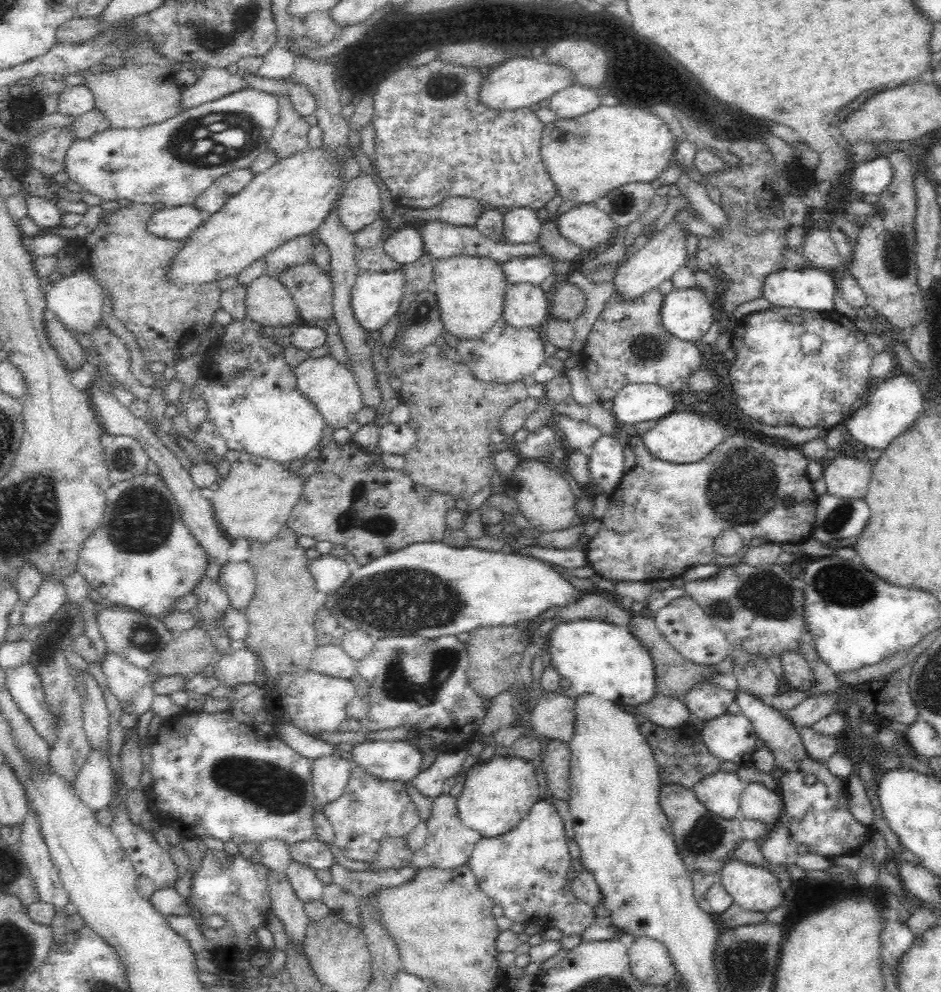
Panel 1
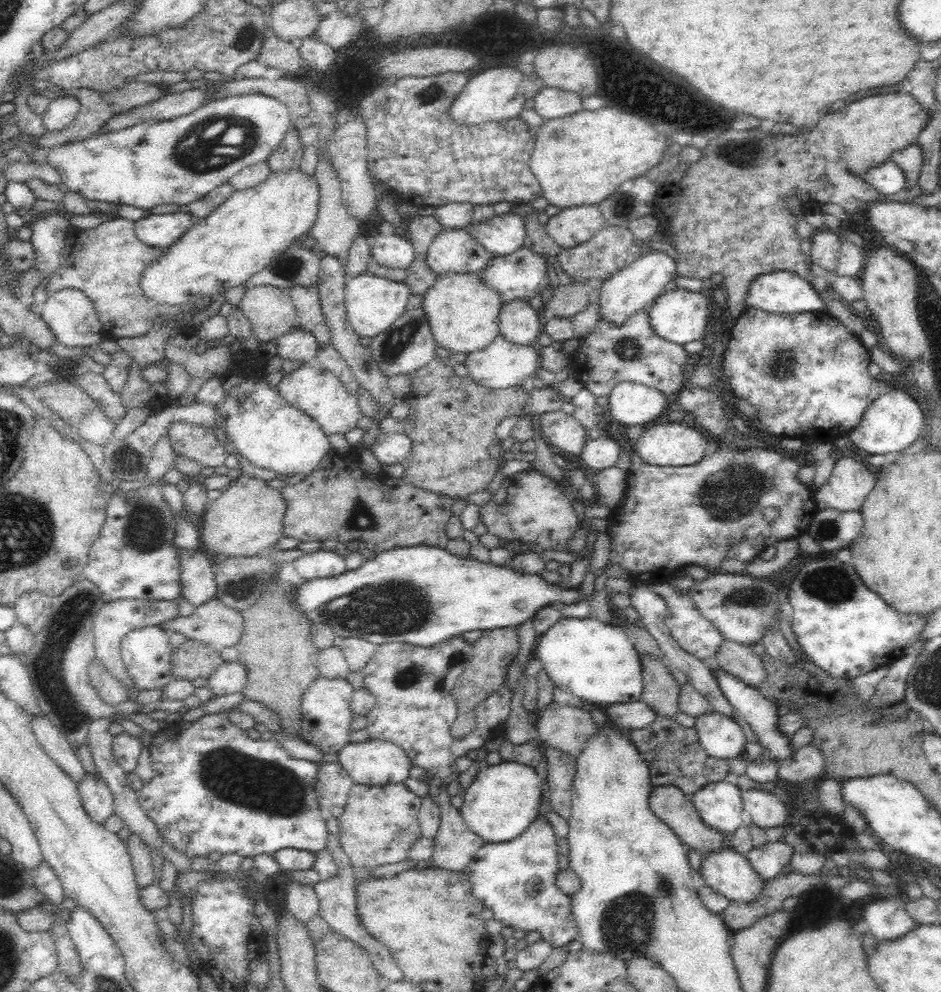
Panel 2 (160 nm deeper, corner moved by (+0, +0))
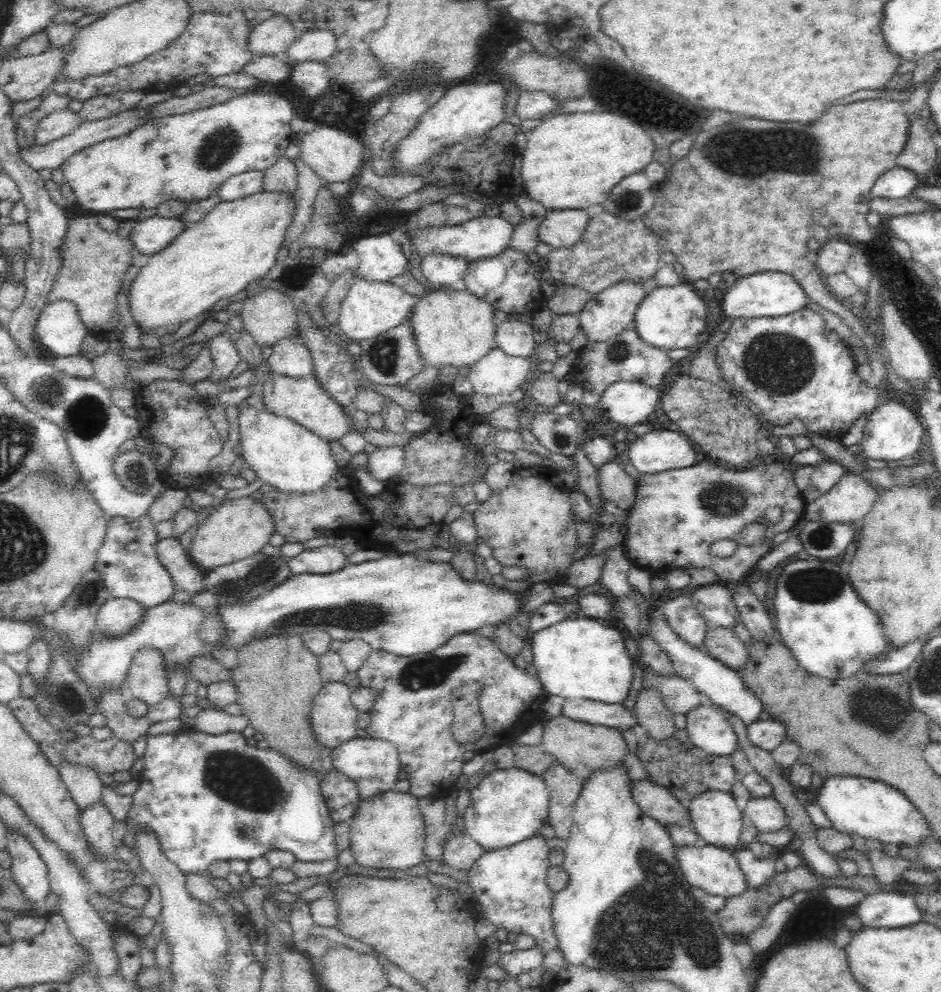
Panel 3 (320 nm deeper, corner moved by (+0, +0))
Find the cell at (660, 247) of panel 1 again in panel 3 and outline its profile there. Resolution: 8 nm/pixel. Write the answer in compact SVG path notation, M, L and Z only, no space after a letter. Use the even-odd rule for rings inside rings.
M630 280L616 283L605 291L592 295L584 308L575 314L579 329L586 333L586 339L588 339L586 344L606 342L622 331L634 328L634 314L644 296L646 296L646 292L644 292L642 283L634 283Z

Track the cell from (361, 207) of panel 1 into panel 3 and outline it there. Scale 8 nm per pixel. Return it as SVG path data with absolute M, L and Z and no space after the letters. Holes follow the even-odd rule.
M309 124L302 132L294 135L294 139L299 143L298 158L301 159L320 179L329 183L346 183L355 181L360 173L364 160L364 150L362 140L350 136L344 130L338 130L328 124L312 128Z

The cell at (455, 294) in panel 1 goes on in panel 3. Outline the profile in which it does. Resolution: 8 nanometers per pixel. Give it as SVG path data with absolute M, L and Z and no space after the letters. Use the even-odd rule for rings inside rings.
M459 286L459 291L438 289L416 303L411 318L412 335L424 368L472 366L495 347L494 308Z

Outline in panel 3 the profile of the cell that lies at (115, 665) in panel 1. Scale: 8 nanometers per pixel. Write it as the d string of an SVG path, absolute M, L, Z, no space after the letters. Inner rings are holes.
M110 598L98 610L95 628L104 635L120 636L134 628L144 612L145 609L130 598Z

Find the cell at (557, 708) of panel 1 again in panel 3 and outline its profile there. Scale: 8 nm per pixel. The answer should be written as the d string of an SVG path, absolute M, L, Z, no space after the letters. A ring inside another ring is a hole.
M556 716L544 724L540 746L543 751L556 757L561 765L584 778L600 769L611 769L624 762L628 754L622 730L596 724L576 722L566 716Z

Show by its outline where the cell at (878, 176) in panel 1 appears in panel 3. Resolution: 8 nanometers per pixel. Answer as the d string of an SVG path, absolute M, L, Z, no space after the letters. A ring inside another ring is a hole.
M896 165L876 179L871 188L871 194L874 197L886 199L904 198L912 195L912 191L922 183L922 178L912 170Z

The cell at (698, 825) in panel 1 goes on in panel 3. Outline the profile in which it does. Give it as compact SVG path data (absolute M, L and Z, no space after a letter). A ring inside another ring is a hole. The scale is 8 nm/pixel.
M632 780L630 797L642 813L656 819L661 825L682 824L689 816L689 809L682 807L667 788L650 780Z

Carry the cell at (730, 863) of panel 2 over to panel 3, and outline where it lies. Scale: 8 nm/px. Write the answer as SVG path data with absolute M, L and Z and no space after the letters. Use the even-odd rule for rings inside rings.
M676 844L675 858L686 880L693 886L711 895L730 896L740 895L746 888L746 879L736 861L734 852L706 844Z

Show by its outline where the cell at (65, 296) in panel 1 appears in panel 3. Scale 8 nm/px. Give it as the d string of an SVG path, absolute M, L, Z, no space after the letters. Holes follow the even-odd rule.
M57 300L42 308L34 331L42 346L63 357L78 355L87 328L82 324L74 303Z

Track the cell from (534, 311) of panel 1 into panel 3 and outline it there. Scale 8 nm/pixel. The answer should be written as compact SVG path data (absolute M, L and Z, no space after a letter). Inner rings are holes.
M512 320L496 325L495 346L508 356L530 357L538 344L537 330L531 324Z

